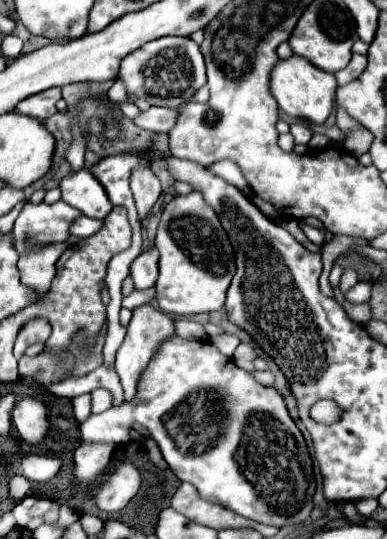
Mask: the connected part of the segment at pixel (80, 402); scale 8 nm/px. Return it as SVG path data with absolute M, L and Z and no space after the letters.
M90 394L76 396L74 400L74 416L78 422L84 422L90 416Z

